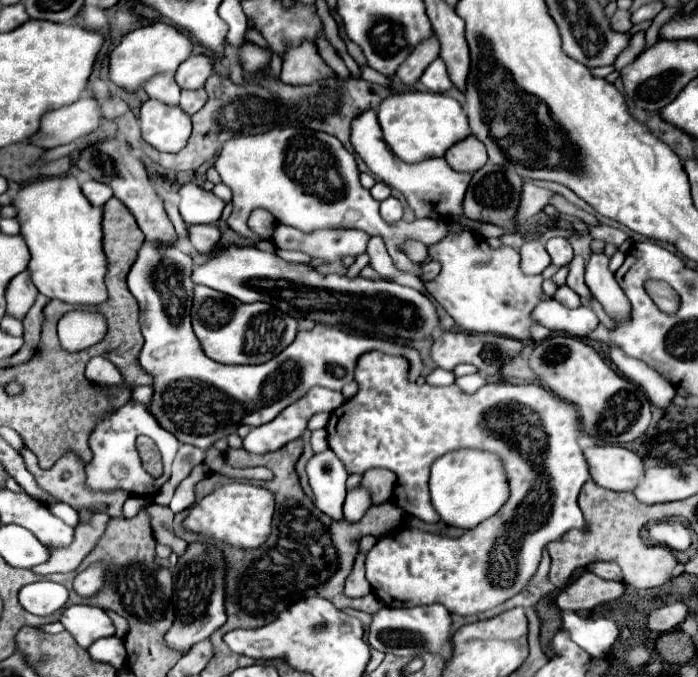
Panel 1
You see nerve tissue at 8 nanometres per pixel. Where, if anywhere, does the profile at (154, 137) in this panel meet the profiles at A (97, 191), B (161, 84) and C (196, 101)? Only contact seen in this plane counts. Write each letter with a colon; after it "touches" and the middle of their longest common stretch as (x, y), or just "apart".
A: apart
B: touches (163, 103)
C: touches (183, 111)

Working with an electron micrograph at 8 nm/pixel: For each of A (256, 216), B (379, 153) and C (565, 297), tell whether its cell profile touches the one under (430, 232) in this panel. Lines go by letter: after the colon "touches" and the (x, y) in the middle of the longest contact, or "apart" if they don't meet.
A: touches (255, 209)
B: touches (434, 219)
C: apart

